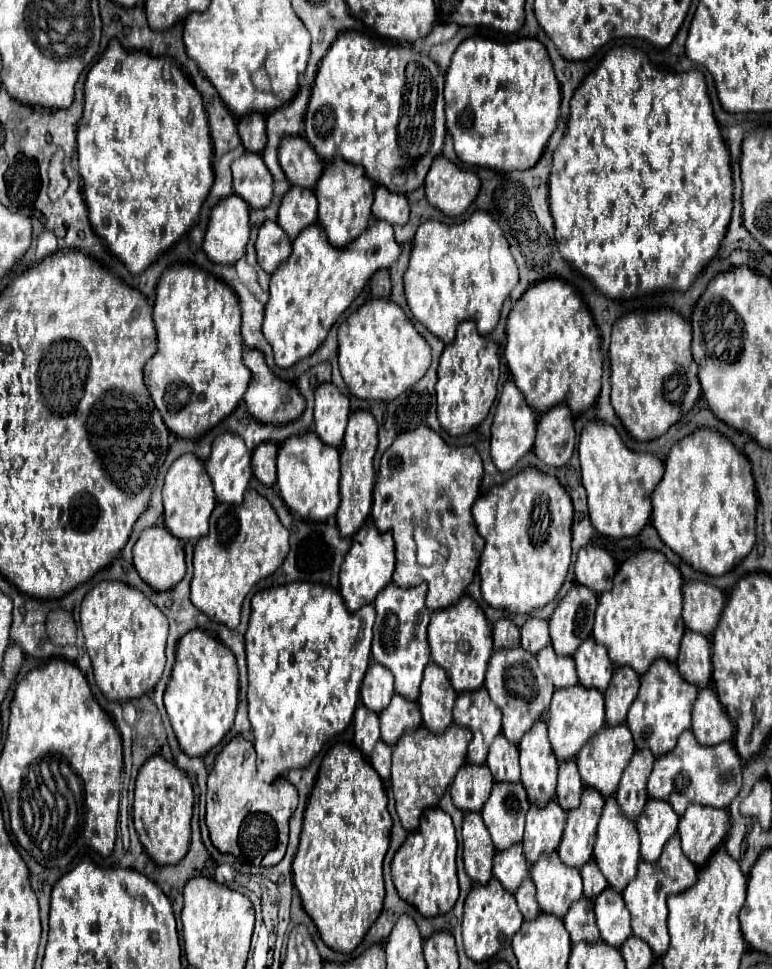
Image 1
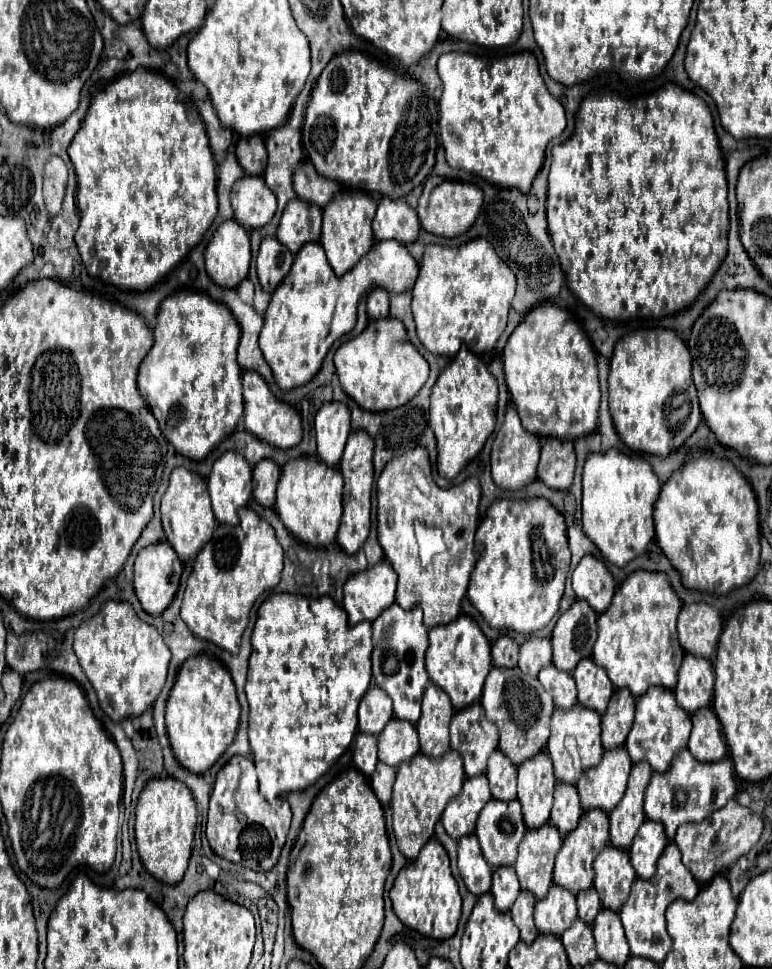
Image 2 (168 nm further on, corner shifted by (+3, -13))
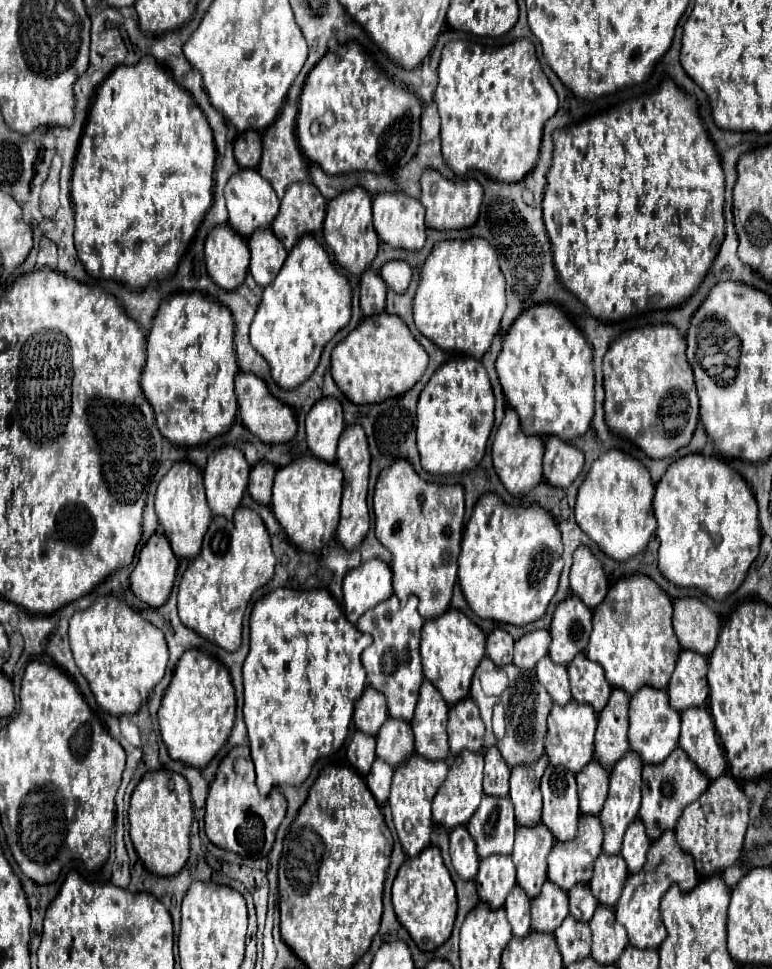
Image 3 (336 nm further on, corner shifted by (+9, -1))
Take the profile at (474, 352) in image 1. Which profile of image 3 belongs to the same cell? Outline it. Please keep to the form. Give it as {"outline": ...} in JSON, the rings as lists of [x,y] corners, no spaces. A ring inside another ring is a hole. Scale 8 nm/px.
{"outline":[[[455,357],[447,363],[443,363],[435,373],[433,379],[425,385],[421,391],[419,403],[417,403],[417,449],[421,457],[421,465],[429,473],[463,473],[473,471],[487,449],[487,439],[495,423],[495,399],[493,389],[489,383],[489,375],[481,361],[475,357]]]}

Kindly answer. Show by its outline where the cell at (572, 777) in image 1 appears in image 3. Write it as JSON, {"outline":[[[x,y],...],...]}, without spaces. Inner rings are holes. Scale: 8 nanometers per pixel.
{"outline":[[[547,765],[541,777],[543,817],[541,823],[557,841],[573,841],[577,835],[579,801],[575,773],[561,765]]]}

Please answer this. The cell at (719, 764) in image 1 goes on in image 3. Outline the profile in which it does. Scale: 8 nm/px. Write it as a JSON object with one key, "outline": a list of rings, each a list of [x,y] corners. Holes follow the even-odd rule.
{"outline":[[[675,747],[673,753],[663,763],[653,763],[643,767],[643,801],[639,809],[639,819],[643,821],[649,839],[659,839],[665,831],[673,831],[683,809],[705,793],[709,779],[697,769],[695,763],[685,755],[681,747]]]}

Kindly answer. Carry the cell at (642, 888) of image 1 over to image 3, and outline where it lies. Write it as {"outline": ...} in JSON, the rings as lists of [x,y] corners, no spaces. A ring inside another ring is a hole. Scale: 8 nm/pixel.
{"outline":[[[667,831],[661,839],[653,841],[651,849],[647,851],[647,863],[639,873],[633,873],[627,877],[621,899],[615,905],[615,915],[617,921],[627,929],[629,943],[633,947],[641,949],[659,949],[663,939],[667,937],[665,925],[661,921],[661,911],[659,911],[659,899],[665,895],[665,891],[677,883],[681,891],[691,891],[699,881],[699,875],[693,865],[691,853],[683,851],[677,841],[675,833]]]}

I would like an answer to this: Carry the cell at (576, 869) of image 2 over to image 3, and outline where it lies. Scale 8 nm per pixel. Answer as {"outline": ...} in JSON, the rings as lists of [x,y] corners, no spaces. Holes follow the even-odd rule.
{"outline":[[[581,817],[577,839],[569,843],[555,843],[549,853],[549,881],[569,891],[577,883],[589,883],[595,859],[601,855],[603,827],[599,817]]]}

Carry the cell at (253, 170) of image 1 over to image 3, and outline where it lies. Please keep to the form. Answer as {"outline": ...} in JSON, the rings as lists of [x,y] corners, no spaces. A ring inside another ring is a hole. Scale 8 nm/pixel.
{"outline":[[[241,169],[237,175],[233,175],[225,185],[225,199],[229,211],[229,227],[233,227],[233,231],[239,233],[243,239],[251,237],[251,233],[259,227],[269,227],[279,213],[279,199],[273,187],[269,187],[269,183],[261,179],[255,169]]]}

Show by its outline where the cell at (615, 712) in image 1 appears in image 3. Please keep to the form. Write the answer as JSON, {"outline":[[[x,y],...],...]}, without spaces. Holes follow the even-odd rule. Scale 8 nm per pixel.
{"outline":[[[615,689],[605,711],[601,711],[599,715],[599,725],[595,733],[595,759],[605,769],[611,769],[629,751],[627,711],[629,695],[621,689]]]}

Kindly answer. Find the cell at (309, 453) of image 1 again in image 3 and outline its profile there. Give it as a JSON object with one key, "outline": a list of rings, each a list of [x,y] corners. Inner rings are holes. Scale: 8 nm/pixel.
{"outline":[[[303,455],[277,471],[271,509],[295,547],[307,553],[321,553],[339,525],[341,495],[341,469],[335,463],[321,463],[321,459],[313,455]]]}

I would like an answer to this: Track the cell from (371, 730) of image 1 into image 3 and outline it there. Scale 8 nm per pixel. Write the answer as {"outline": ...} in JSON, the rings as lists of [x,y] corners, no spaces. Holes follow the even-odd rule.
{"outline":[[[357,731],[347,747],[347,759],[355,771],[367,775],[375,761],[375,737]]]}

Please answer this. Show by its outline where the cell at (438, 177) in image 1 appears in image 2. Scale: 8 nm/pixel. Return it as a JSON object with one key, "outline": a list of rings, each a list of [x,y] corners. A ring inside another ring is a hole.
{"outline":[[[429,175],[429,179],[423,185],[423,193],[419,197],[417,215],[425,231],[441,237],[457,237],[465,233],[471,227],[471,223],[477,219],[481,203],[483,203],[483,193],[477,185],[449,181],[439,175]]]}

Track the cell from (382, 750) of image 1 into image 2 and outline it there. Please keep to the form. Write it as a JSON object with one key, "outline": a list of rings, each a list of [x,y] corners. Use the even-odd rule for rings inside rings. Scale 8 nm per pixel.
{"outline":[[[377,763],[375,773],[371,775],[371,787],[383,805],[391,801],[393,783],[395,783],[395,769],[385,763]]]}

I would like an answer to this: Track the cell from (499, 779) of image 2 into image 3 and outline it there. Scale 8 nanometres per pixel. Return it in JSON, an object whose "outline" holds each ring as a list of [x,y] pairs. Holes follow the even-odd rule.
{"outline":[[[497,747],[487,749],[485,753],[485,771],[483,771],[483,791],[491,797],[507,797],[509,793],[509,767],[503,761]]]}

